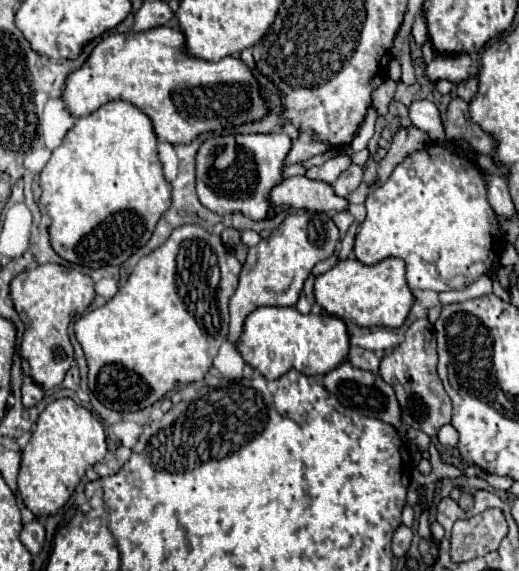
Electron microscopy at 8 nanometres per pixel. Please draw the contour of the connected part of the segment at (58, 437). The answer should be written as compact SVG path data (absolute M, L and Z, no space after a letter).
M71 398L51 402L39 416L29 444L23 448L17 488L25 506L39 518L55 514L73 494L87 468L103 462L107 438L103 424Z

